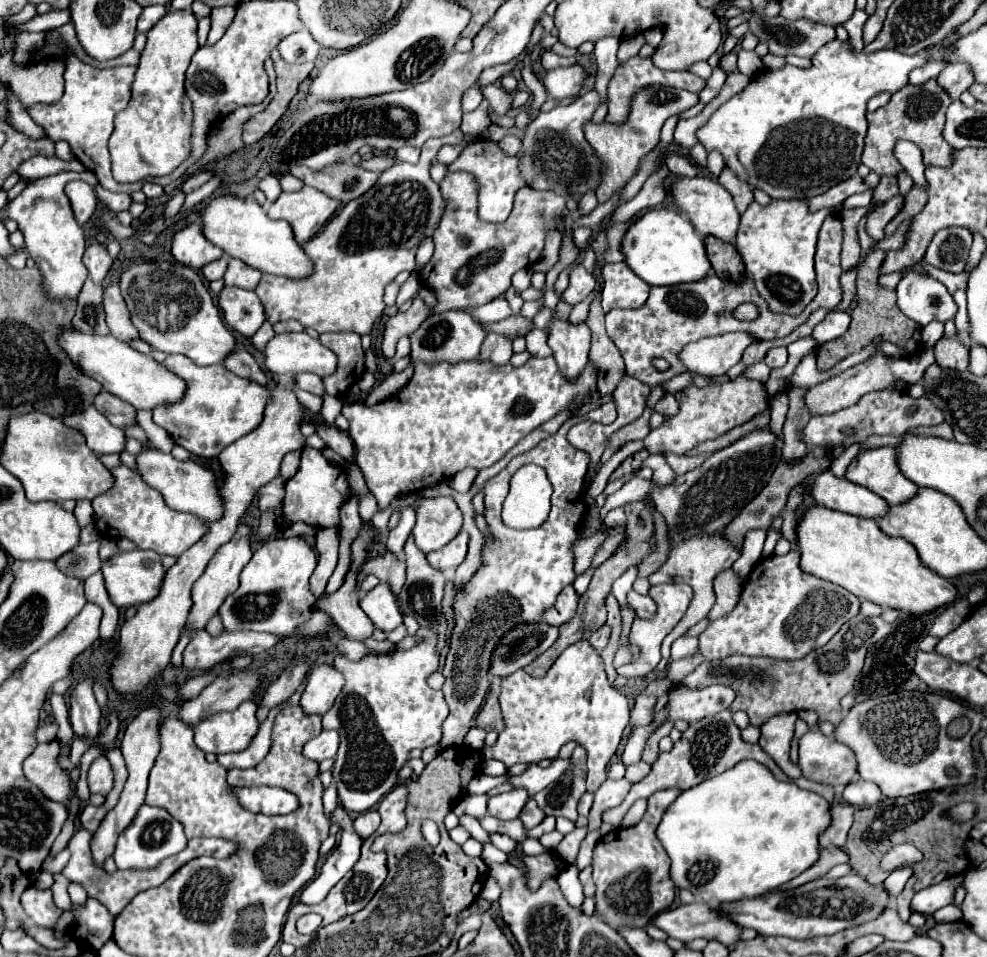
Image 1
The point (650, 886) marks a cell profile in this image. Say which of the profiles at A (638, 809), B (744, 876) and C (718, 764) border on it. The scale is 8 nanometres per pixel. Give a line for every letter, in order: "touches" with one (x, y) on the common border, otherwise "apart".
A: touches (639, 820)
B: touches (663, 845)
C: touches (664, 789)

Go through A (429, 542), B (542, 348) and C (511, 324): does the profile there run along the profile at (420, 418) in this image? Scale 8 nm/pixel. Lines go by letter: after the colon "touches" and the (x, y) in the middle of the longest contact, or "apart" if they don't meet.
A: touches (404, 494)
B: touches (541, 357)
C: apart

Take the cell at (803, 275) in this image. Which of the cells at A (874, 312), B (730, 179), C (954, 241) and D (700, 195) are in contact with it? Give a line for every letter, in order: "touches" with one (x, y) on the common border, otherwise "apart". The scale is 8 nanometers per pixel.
A: apart
B: touches (747, 206)
C: apart
D: touches (737, 229)

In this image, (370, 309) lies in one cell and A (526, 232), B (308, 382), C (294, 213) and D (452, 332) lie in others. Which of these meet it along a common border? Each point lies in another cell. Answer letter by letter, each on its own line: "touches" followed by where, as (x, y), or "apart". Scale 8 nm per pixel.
A: touches (442, 211)
B: apart
C: touches (323, 226)
D: apart

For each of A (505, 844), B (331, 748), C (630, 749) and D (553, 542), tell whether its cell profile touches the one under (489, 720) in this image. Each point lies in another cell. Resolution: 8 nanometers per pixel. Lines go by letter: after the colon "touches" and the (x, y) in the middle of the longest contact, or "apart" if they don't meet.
A: apart
B: apart
C: apart
D: touches (484, 701)

